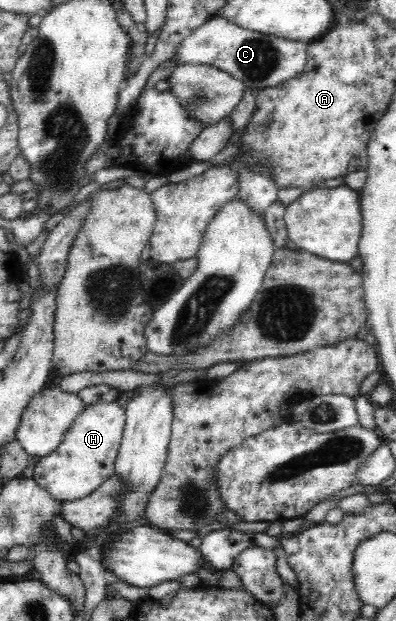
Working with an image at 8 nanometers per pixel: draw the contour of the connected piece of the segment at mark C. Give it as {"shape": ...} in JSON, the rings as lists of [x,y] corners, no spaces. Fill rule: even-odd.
{"shape":[[[215,17],[183,39],[170,61],[177,65],[193,63],[218,67],[241,80],[246,87],[259,91],[277,87],[278,83],[300,74],[305,69],[307,48],[305,42],[249,31],[224,18]]]}

